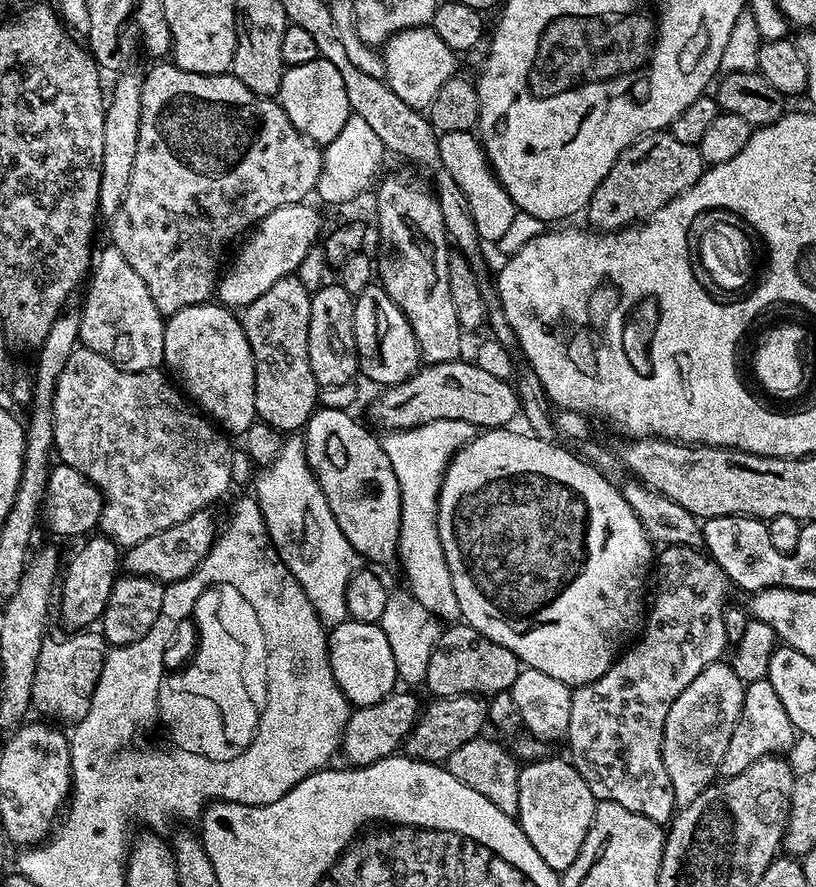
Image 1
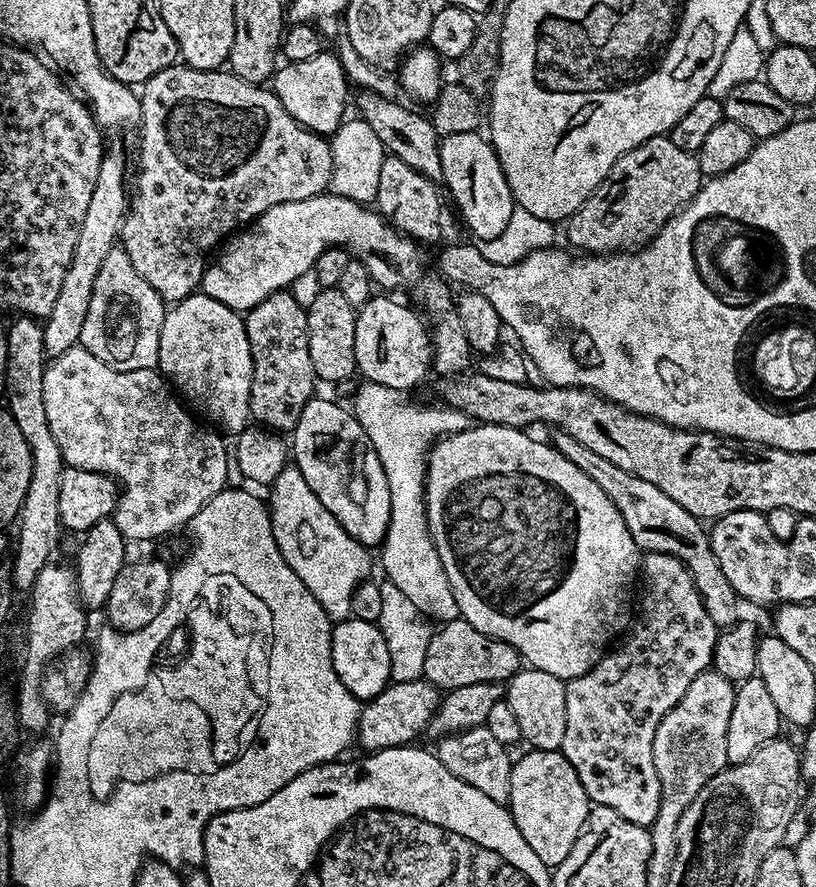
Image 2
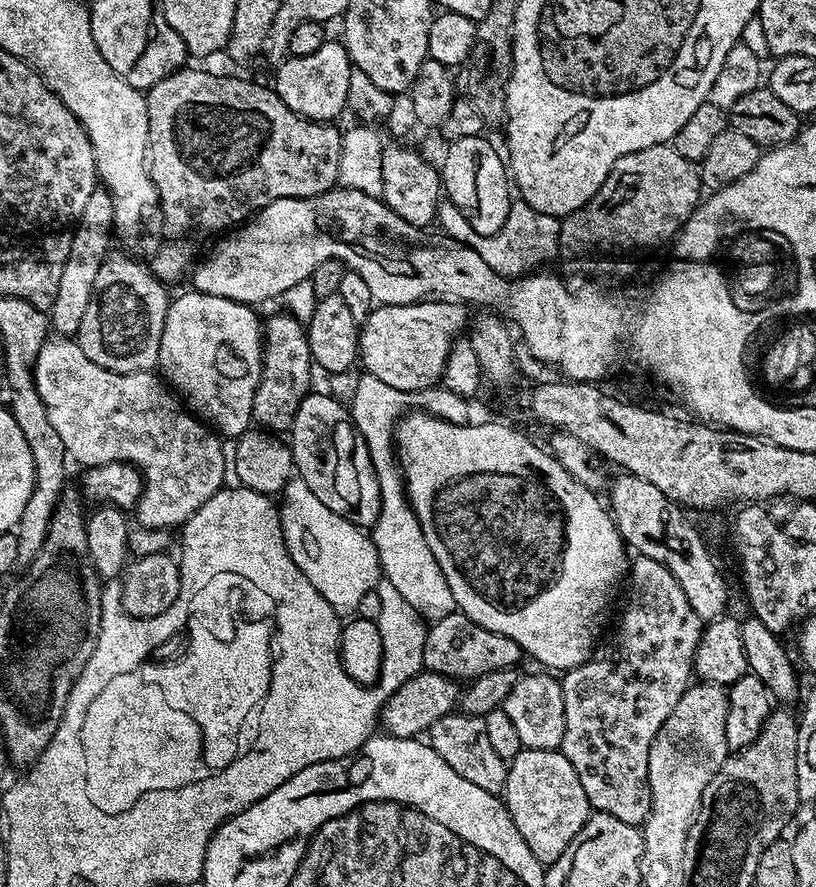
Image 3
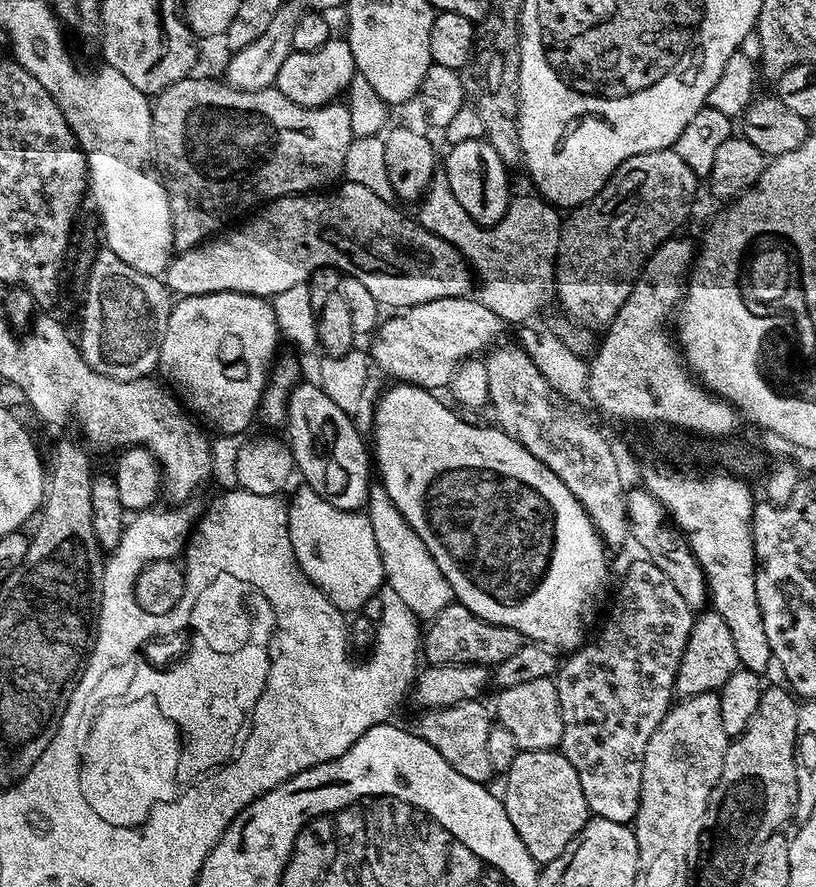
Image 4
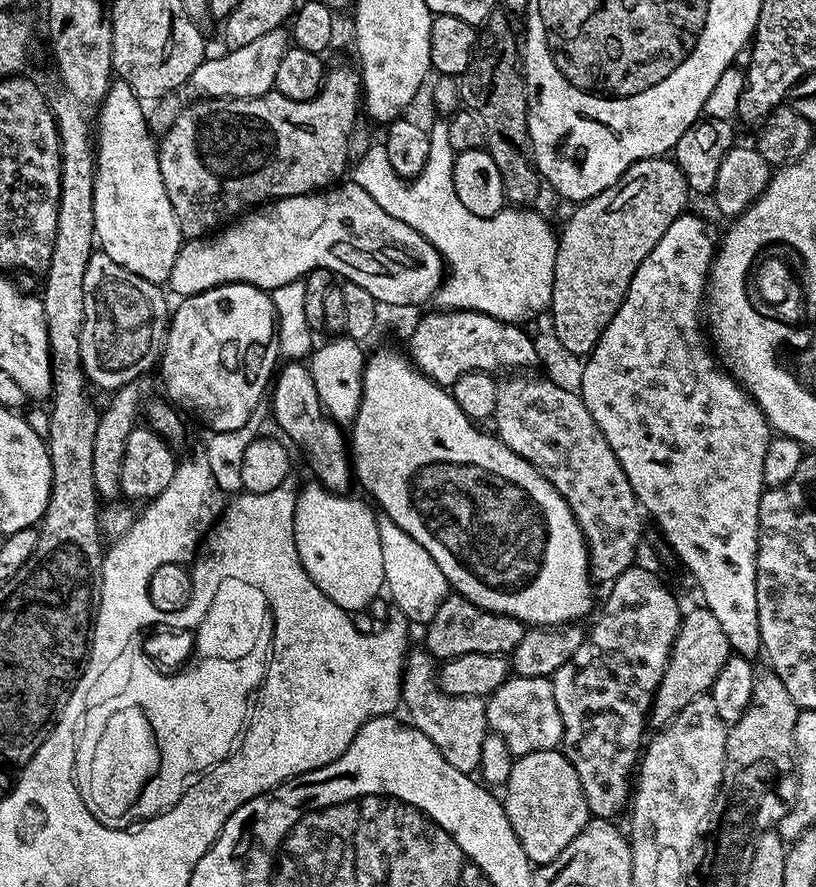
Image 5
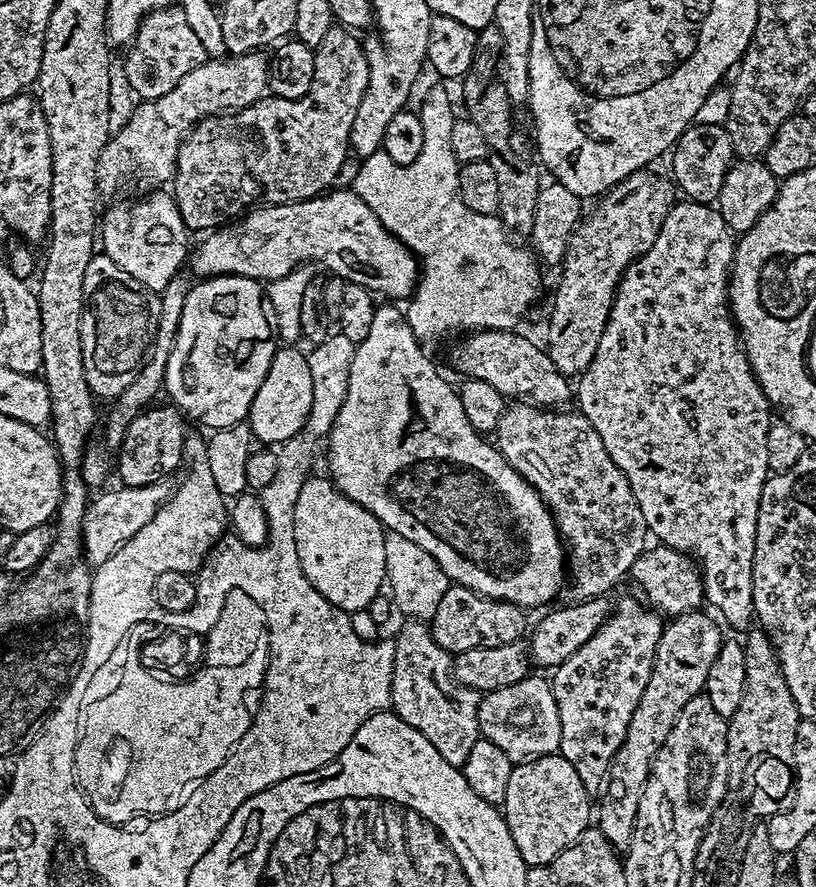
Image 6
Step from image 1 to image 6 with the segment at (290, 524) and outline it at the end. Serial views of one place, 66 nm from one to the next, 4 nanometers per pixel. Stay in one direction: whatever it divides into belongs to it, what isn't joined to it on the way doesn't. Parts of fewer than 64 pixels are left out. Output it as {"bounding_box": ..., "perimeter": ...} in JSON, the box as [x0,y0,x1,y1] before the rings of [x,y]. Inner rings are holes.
{"bounding_box":[294,474,387,612],"perimeter":[[[312,474],[299,491],[294,513],[298,561],[314,590],[344,612],[363,612],[381,595],[387,574],[385,533],[378,517],[341,494],[331,479]]]}

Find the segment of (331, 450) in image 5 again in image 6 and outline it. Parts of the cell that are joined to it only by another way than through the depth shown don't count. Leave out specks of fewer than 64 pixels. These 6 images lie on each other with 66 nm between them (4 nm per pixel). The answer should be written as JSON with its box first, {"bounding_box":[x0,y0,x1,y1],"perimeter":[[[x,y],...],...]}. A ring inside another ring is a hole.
{"bounding_box":[247,346,314,442],"perimeter":[[[296,346],[277,347],[270,362],[270,370],[266,370],[266,378],[262,378],[258,394],[254,394],[254,402],[248,408],[247,422],[257,441],[283,442],[290,439],[292,435],[302,430],[310,414],[310,402],[314,402],[314,382],[310,382],[308,357],[298,349],[300,348]]]}

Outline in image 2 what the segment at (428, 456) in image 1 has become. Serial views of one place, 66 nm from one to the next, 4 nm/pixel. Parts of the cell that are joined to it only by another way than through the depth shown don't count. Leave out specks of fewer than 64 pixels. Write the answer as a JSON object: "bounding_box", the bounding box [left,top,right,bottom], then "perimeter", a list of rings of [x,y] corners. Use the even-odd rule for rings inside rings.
{"bounding_box":[352,381,472,624],"perimeter":[[[363,381],[353,395],[352,413],[370,438],[390,485],[390,522],[380,545],[382,566],[387,574],[385,577],[389,583],[398,586],[398,590],[418,607],[420,613],[435,623],[445,624],[459,619],[461,615],[429,532],[424,476],[432,444],[439,438],[464,432],[472,426],[472,420],[460,409],[444,404],[420,408],[414,404],[404,404],[404,399],[392,387]]]}

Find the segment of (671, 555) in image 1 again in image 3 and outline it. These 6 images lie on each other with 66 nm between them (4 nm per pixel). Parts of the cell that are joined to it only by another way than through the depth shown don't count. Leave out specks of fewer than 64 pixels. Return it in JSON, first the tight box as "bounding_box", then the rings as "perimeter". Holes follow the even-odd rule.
{"bounding_box":[559,555,702,826],"perimeter":[[[637,555],[630,564],[630,580],[631,576],[632,589],[628,592],[628,609],[621,614],[620,625],[617,626],[616,633],[608,641],[605,639],[586,662],[582,662],[576,668],[567,669],[560,680],[562,702],[566,706],[566,730],[562,734],[559,751],[564,753],[566,762],[570,762],[570,766],[574,766],[574,770],[578,774],[578,782],[582,782],[582,790],[586,790],[588,803],[595,811],[605,812],[622,822],[640,826],[650,814],[650,806],[652,805],[650,802],[650,778],[648,777],[650,774],[650,746],[654,742],[658,730],[662,730],[662,722],[666,722],[666,718],[670,718],[670,710],[674,710],[674,706],[678,706],[678,698],[682,698],[684,691],[690,687],[690,681],[694,676],[696,651],[700,641],[702,623],[693,607],[690,606],[690,602],[687,601],[682,586],[661,562]]]}

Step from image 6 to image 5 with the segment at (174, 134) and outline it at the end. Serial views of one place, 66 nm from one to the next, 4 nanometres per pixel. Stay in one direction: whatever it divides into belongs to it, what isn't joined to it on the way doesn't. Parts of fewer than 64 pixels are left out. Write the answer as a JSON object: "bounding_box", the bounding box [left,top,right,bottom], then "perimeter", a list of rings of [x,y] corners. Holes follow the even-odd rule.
{"bounding_box":[190,27,289,100],"perimeter":[[[281,27],[270,30],[270,34],[262,34],[262,38],[246,46],[225,51],[225,56],[209,55],[200,63],[198,70],[194,70],[190,88],[196,91],[197,97],[213,100],[241,100],[266,94],[275,89],[278,62],[282,62],[289,47],[289,33]]]}

